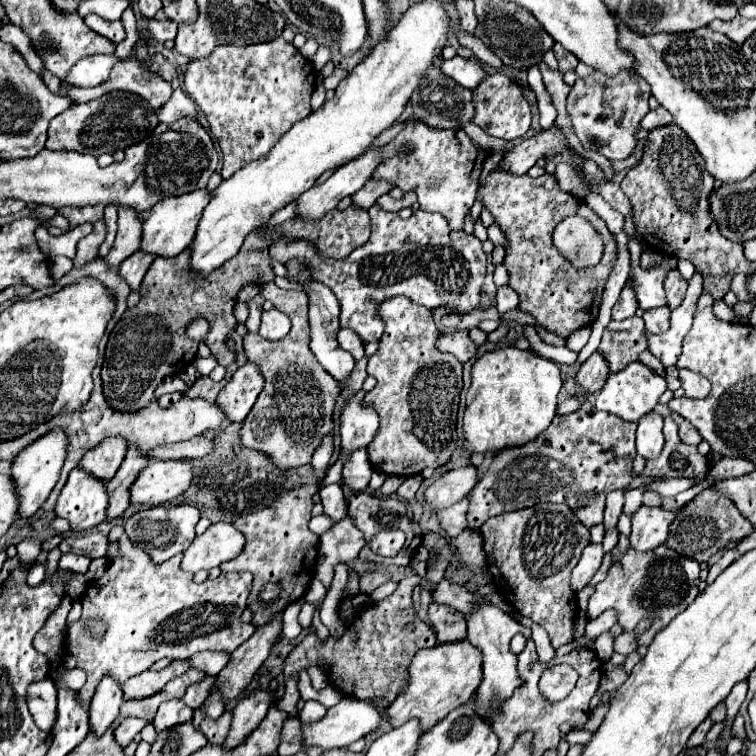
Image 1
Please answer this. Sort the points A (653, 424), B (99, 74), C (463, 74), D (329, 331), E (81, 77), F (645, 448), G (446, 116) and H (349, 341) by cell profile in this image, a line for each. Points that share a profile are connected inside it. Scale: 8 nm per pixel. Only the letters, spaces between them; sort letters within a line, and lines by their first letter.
A F
B E
C
D
G
H

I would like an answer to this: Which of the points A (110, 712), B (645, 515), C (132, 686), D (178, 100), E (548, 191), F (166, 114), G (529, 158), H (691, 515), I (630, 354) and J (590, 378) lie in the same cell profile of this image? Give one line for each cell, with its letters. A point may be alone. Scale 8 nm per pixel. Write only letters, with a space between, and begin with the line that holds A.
A
B
C
D F
E
G
H
I
J

